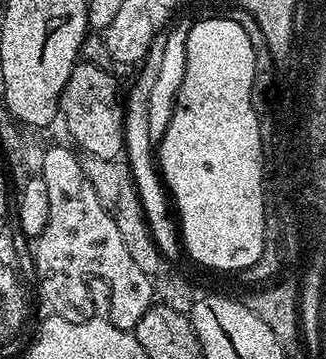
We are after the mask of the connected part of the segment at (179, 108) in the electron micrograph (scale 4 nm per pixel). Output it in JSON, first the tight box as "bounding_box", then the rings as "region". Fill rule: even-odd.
{"bounding_box":[157,17,269,272],"region":[[[228,17],[222,19],[199,19],[196,18],[189,31],[187,43],[187,60],[185,61],[185,79],[181,82],[180,93],[176,97],[176,107],[173,109],[172,120],[169,121],[165,130],[164,139],[157,144],[157,166],[162,174],[163,181],[170,198],[173,200],[173,207],[176,212],[183,211],[181,217],[181,240],[186,254],[191,254],[203,267],[212,267],[215,271],[239,271],[246,272],[247,268],[253,266],[263,253],[263,242],[266,237],[265,227],[269,220],[268,200],[259,191],[259,138],[260,112],[255,112],[256,100],[253,98],[255,90],[254,83],[254,55],[253,45],[249,41],[245,29],[241,28],[235,21]]]}

